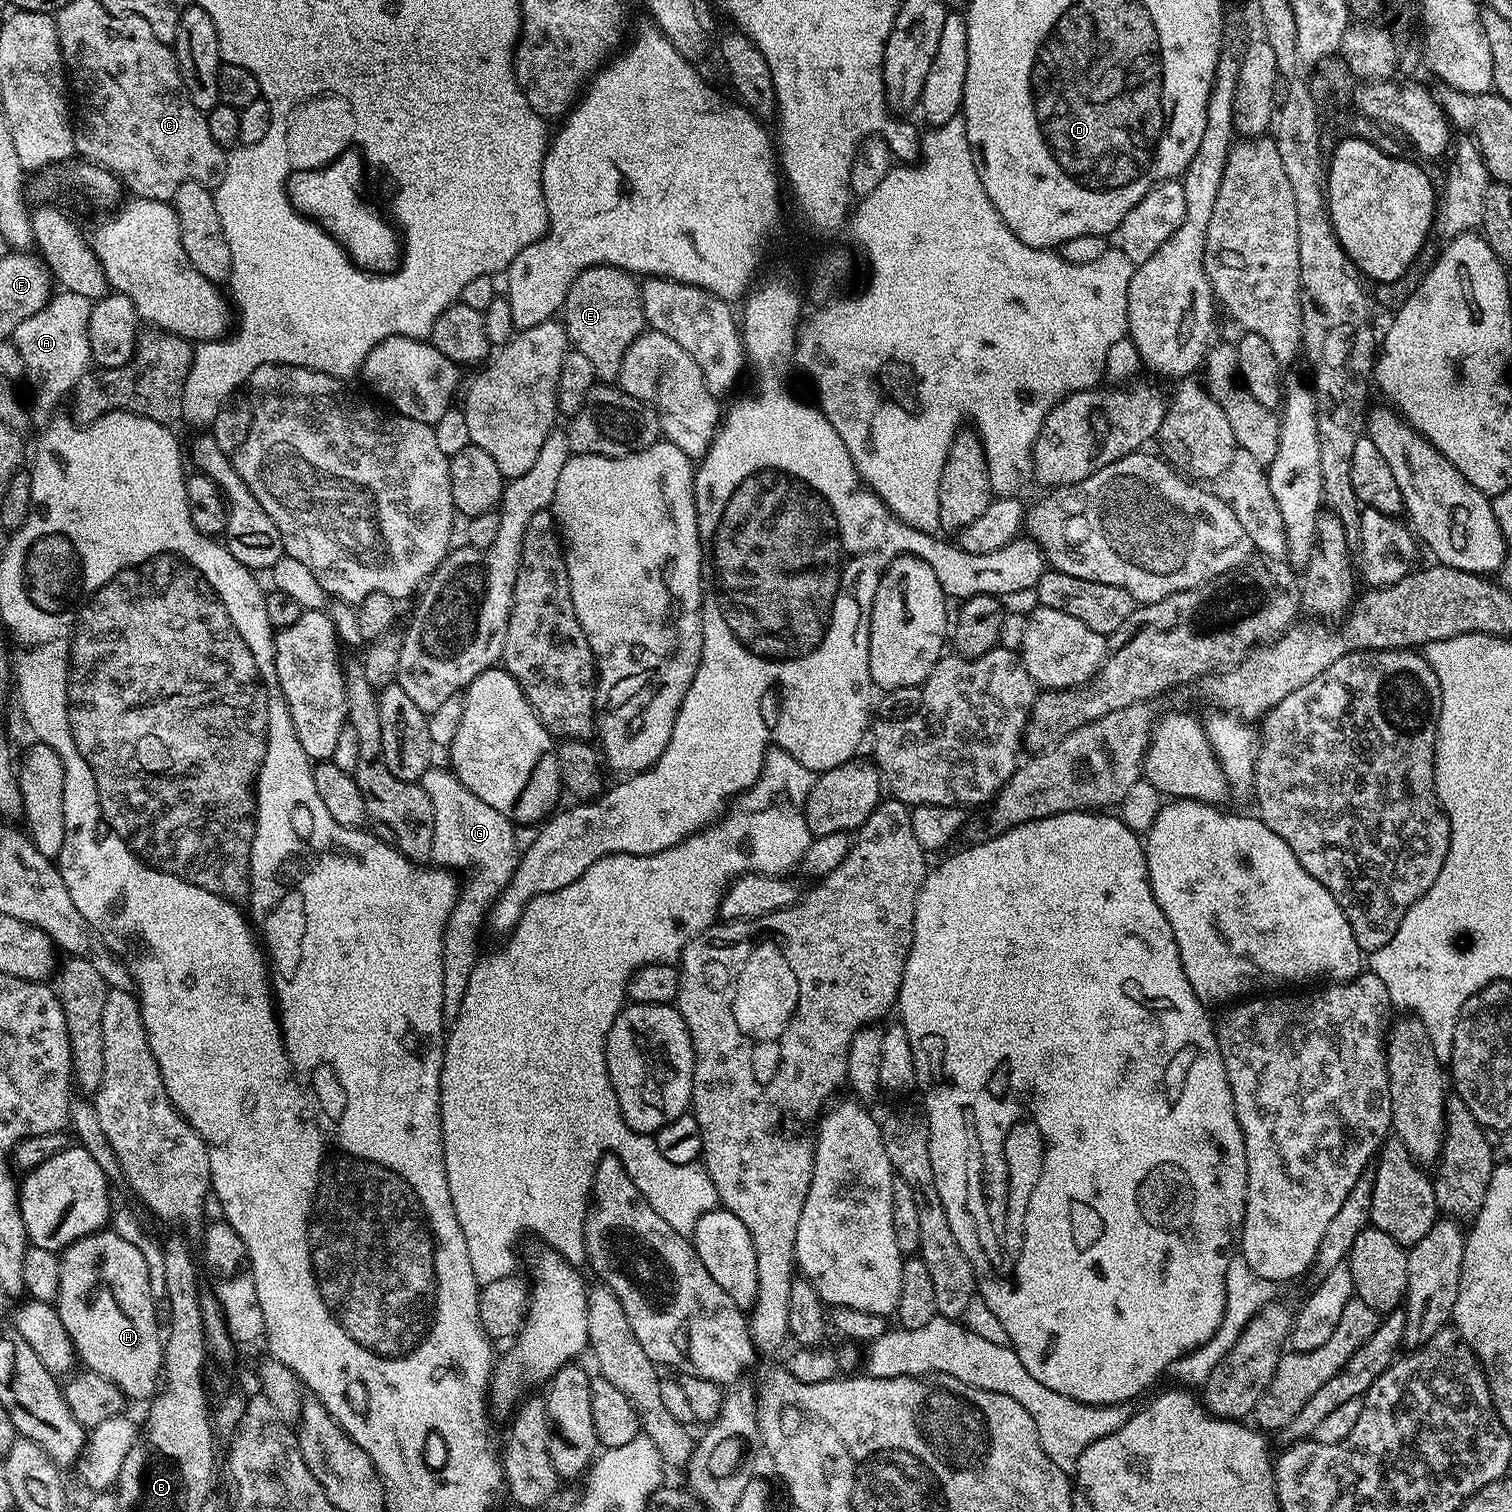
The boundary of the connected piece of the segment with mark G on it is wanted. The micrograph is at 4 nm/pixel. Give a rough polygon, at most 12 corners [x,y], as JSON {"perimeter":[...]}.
{"perimeter":[[433,764],[431,863],[463,883],[443,932],[443,1018],[452,1024],[480,930],[512,881],[515,824]]}

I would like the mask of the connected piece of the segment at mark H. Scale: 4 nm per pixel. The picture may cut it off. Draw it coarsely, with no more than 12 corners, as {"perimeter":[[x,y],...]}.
{"perimeter":[[119,1231],[59,1257],[54,1307],[91,1371],[156,1395],[164,1342],[144,1252]]}

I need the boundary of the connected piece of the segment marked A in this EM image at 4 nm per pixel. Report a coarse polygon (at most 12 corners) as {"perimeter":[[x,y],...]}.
{"perimeter":[[57,291],[10,341],[43,428],[92,363],[93,301]]}

